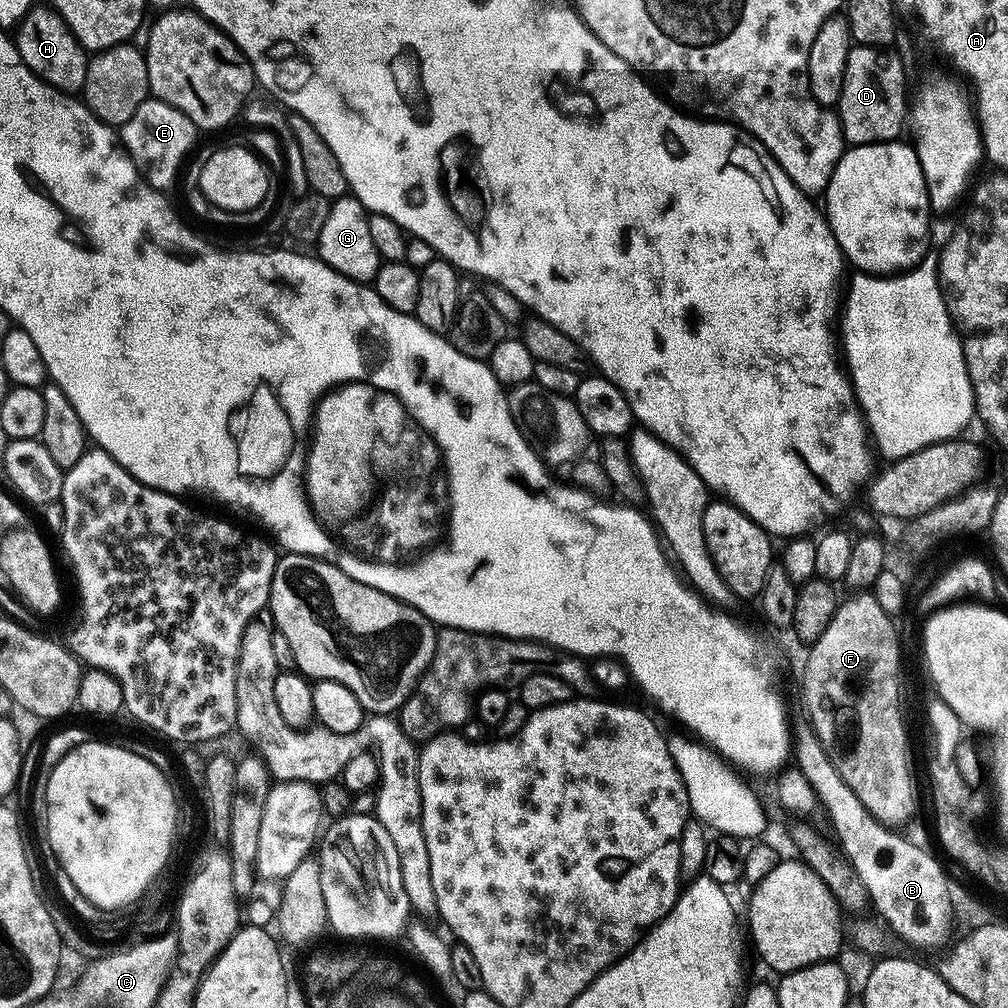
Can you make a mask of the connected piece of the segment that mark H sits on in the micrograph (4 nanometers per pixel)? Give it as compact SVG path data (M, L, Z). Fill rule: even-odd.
M34 6L20 19L14 32L14 43L22 62L33 74L54 86L59 92L76 94L84 87L89 57L66 22L53 8Z

